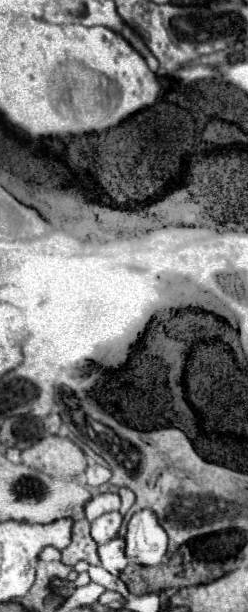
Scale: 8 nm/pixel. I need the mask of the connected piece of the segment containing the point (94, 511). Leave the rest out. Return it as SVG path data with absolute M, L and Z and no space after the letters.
M100 494L100 496L94 496L88 504L86 504L86 518L92 522L96 520L98 516L106 514L106 512L112 512L112 510L118 510L120 508L120 498L118 494Z

